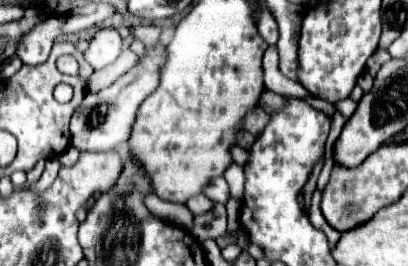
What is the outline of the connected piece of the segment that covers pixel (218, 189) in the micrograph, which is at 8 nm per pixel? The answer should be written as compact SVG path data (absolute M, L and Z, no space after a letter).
M217 176L217 178L211 180L211 184L203 190L203 194L205 194L207 198L215 200L215 202L225 204L227 198L229 198L229 186L227 186L227 182L225 182L223 176Z

